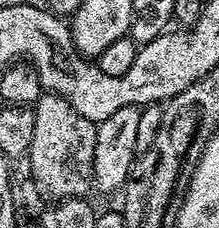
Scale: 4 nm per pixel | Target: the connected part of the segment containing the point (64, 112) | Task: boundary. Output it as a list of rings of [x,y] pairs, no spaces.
[[[44,92],[35,102],[35,126],[29,154],[31,173],[49,199],[86,198],[95,179],[96,122],[85,119],[64,97]]]

